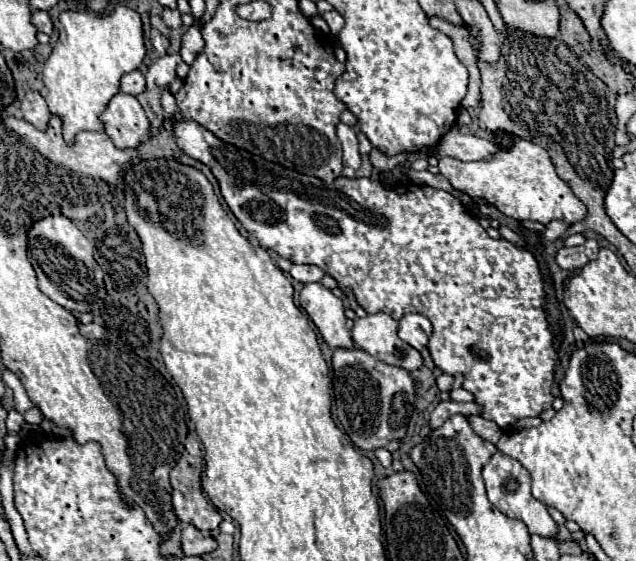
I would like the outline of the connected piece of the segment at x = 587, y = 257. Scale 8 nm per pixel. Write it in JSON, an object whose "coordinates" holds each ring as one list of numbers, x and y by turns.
{"coordinates":[[589,238,585,244,575,246,575,248,561,248,557,250,557,264,563,270,577,270,583,268,587,262,595,260,599,252,599,244,597,240]]}

